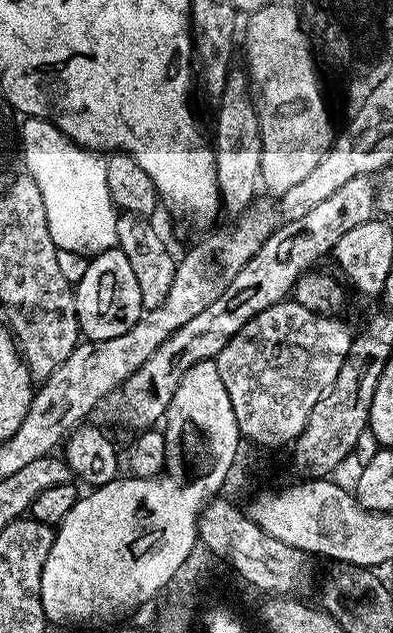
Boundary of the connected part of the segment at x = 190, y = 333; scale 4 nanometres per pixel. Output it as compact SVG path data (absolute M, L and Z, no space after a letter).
M365 175L353 177L325 201L295 219L286 220L272 231L257 253L241 267L241 272L233 277L225 292L204 312L197 313L181 329L175 330L157 347L141 369L126 380L119 391L120 417L136 429L147 429L154 426L155 421L160 422L166 416L169 401L173 399L181 377L189 368L198 361L215 359L248 320L284 300L304 272L312 270L321 257L327 257L345 233L369 221L376 214L376 188L371 187L371 182Z

